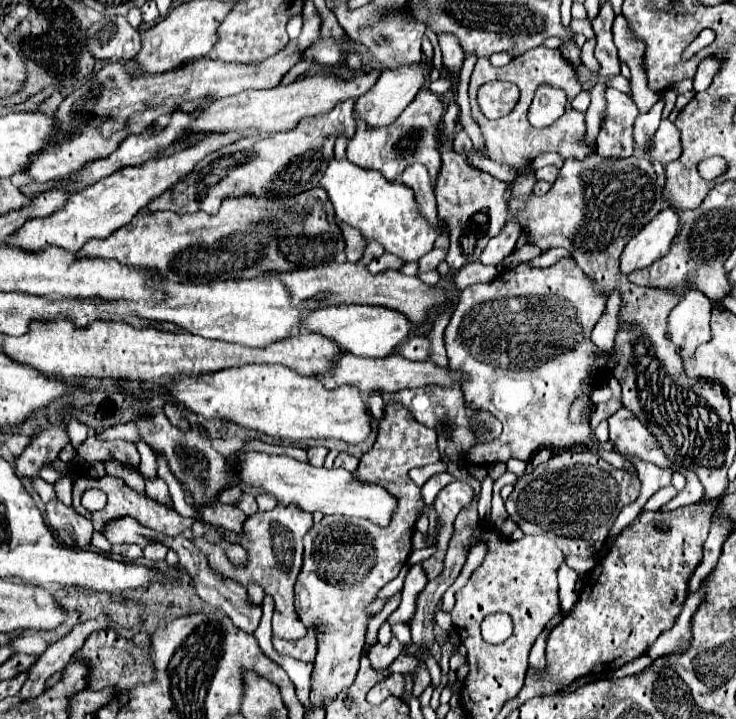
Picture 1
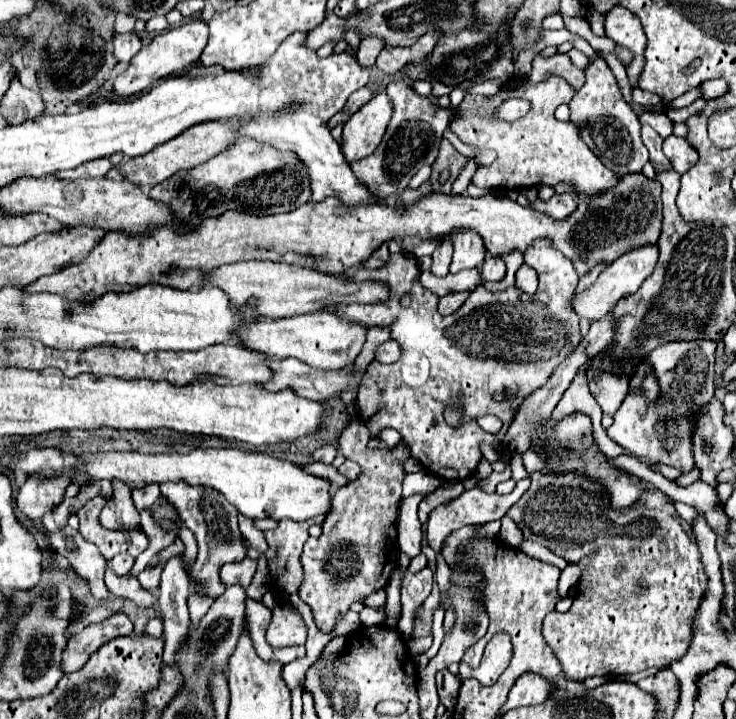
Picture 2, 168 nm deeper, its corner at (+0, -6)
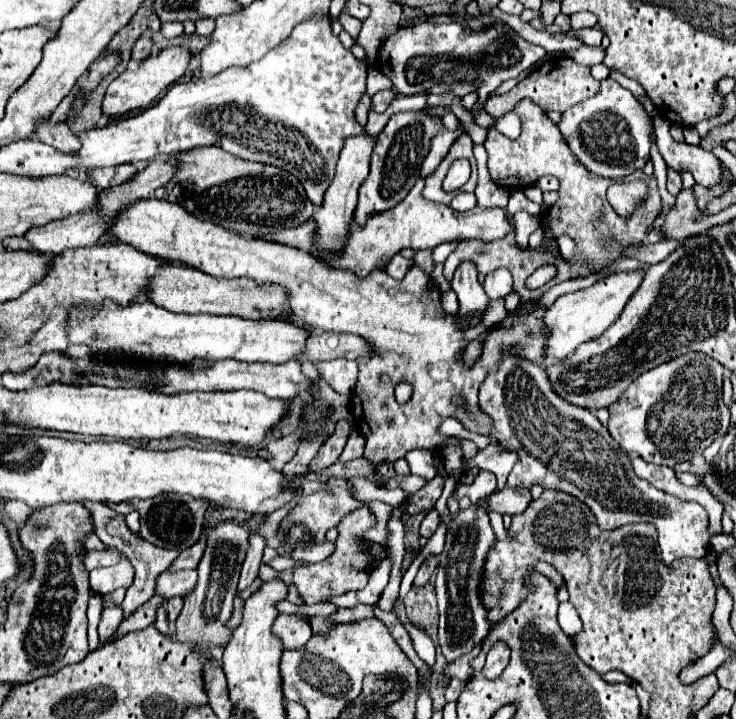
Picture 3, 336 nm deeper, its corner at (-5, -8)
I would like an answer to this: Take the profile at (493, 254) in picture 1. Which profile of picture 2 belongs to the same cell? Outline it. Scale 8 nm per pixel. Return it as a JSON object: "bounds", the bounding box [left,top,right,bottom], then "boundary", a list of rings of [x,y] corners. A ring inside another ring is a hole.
{"bounds":[480,254,506,280],"boundary":[[[488,254],[486,260],[482,262],[480,270],[482,270],[482,278],[484,280],[500,280],[506,274],[506,264],[504,264],[504,260],[500,256]]]}

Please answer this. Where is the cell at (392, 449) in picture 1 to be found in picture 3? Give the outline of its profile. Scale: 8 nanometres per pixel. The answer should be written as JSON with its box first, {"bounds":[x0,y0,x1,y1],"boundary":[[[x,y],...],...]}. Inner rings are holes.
{"bounds":[293,508,375,604],"boundary":[[[359,508],[359,510],[351,512],[339,524],[339,538],[335,542],[337,550],[329,558],[325,558],[323,562],[319,562],[319,564],[303,562],[303,566],[295,570],[295,576],[293,576],[295,586],[297,586],[301,598],[307,604],[317,604],[317,602],[327,600],[331,596],[341,596],[345,592],[359,590],[359,588],[363,588],[367,584],[373,556],[359,542],[361,542],[361,532],[367,530],[367,528],[371,528],[373,524],[375,524],[375,518],[369,512],[369,508]]]}

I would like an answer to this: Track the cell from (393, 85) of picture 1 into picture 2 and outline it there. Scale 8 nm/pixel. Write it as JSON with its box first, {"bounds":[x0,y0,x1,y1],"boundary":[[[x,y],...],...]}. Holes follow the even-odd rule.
{"bounds":[342,90,392,162],"boundary":[[[378,90],[378,94],[372,96],[364,108],[360,108],[356,114],[350,116],[350,120],[344,124],[344,144],[342,152],[348,162],[364,158],[374,152],[374,148],[380,144],[388,120],[392,118],[392,100],[388,100],[386,90]]]}

